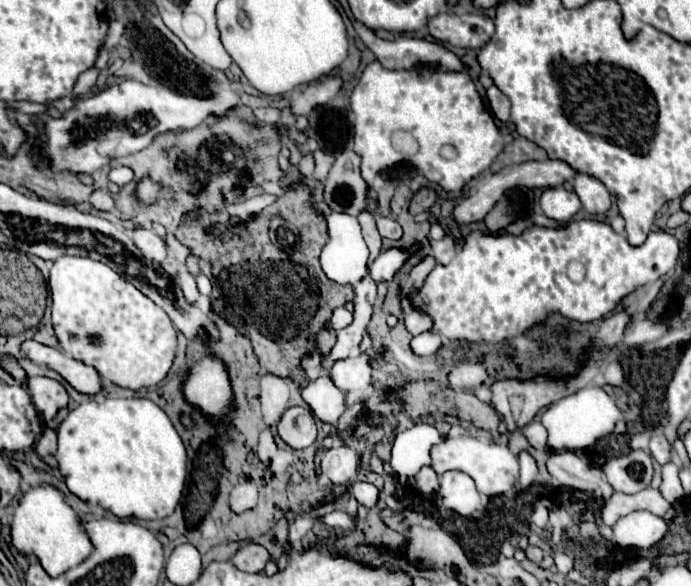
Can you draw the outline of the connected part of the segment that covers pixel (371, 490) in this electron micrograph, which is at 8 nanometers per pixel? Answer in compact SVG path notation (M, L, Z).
M354 482L352 494L354 494L354 498L356 498L360 504L364 504L366 508L374 506L376 500L378 500L378 490L376 490L376 486L372 486L370 482Z

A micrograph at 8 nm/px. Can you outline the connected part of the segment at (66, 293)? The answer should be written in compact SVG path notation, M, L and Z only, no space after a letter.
M60 256L48 278L52 324L60 348L94 366L104 380L122 388L142 390L162 382L176 358L178 332L170 316L132 286L122 274L92 258Z

